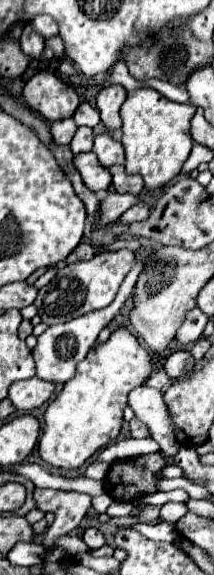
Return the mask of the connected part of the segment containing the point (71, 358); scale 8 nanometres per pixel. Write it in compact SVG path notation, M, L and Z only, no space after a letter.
M137 261L135 267L127 273L115 301L105 307L105 309L99 309L95 313L87 313L83 317L75 317L73 321L67 321L67 323L61 323L61 325L53 325L49 327L45 333L41 333L37 337L37 345L33 349L33 359L35 359L35 365L37 365L37 377L43 379L43 381L51 381L55 385L61 385L61 383L67 383L73 375L75 375L75 369L77 369L77 363L85 359L87 351L93 347L93 343L97 341L97 335L99 331L109 325L109 321L113 319L113 315L123 307L125 299L129 297L129 293L133 293L133 287L137 283L137 277L141 273L141 269L145 269L145 261Z

